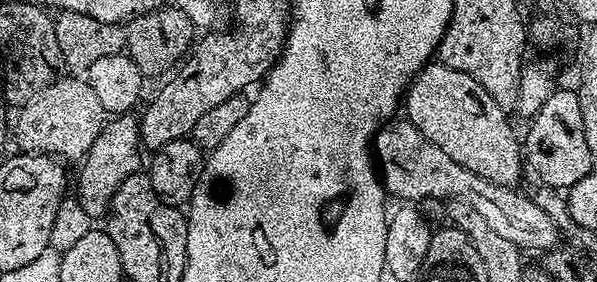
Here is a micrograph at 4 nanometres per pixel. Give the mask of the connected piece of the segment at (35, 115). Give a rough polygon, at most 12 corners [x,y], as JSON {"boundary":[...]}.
{"boundary":[[88,79],[18,111],[22,153],[80,162],[107,114]]}

